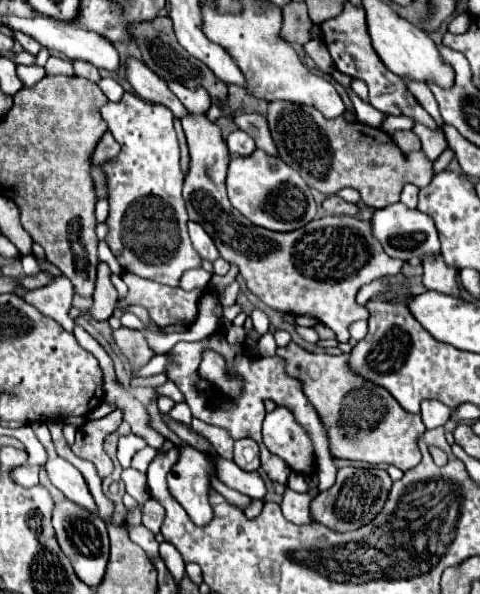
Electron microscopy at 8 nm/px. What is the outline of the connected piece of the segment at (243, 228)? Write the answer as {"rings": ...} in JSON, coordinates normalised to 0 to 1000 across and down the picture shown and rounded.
{"rings":[[[392,194],[379,200],[379,217],[396,251],[396,285],[379,318],[392,365],[429,386],[458,433],[500,453],[513,483],[542,507],[604,530],[650,530],[683,547],[704,574],[721,577],[729,571],[725,547],[746,537],[767,537],[767,520],[742,510],[746,487],[792,463],[829,463],[838,439],[800,426],[767,372],[725,362],[654,369],[625,389],[604,392],[533,382],[483,348],[471,328],[467,301],[479,258],[458,227],[458,214],[438,207],[429,194]]]}

